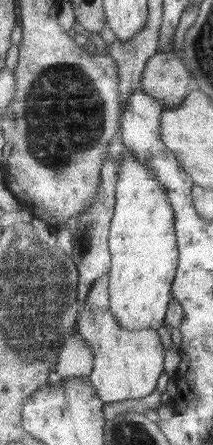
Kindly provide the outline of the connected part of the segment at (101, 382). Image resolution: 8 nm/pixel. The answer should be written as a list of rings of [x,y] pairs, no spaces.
[[[103,276],[97,280],[84,312],[79,317],[79,333],[92,349],[96,362],[90,378],[98,396],[106,402],[141,399],[151,396],[157,386],[161,374],[166,372],[165,344],[161,343],[159,332],[154,329],[127,331],[119,325],[111,311],[111,276]]]

